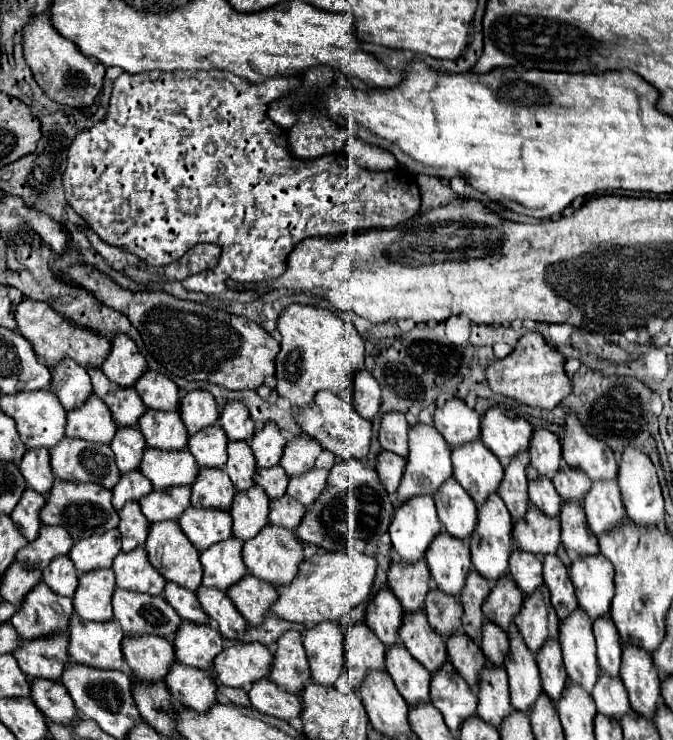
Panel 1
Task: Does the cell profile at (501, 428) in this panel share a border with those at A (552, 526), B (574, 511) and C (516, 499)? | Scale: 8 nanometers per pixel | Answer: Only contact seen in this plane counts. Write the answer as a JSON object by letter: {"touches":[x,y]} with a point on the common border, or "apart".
{"A":"apart","B":"apart","C":{"touches":[515,457]}}

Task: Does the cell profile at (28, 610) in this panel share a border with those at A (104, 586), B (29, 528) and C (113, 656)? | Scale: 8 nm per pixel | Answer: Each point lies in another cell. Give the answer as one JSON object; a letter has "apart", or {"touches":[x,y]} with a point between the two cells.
{"A":{"touches":[72,605]},"B":"apart","C":{"touches":[69,623]}}

